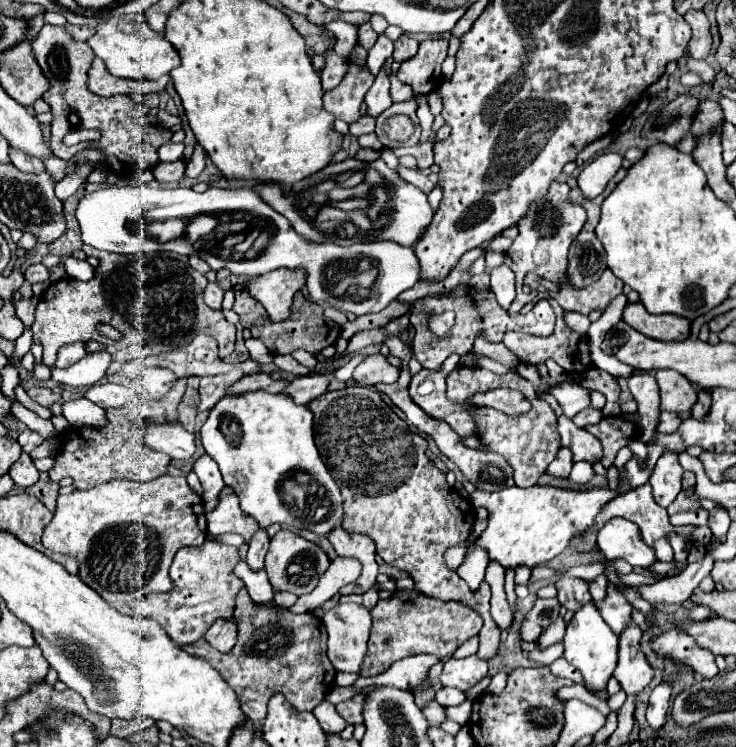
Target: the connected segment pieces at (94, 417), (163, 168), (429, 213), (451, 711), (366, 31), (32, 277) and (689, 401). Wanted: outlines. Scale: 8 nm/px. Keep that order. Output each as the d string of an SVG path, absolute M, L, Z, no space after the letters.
M84 397L64 403L64 417L72 427L102 427L106 423L106 413Z
M176 159L176 161L158 163L152 169L152 173L154 173L154 179L158 183L174 183L174 181L180 181L184 177L184 167L186 167L186 163L182 159Z
M402 179L394 181L392 189L392 223L380 231L384 233L386 241L394 241L406 247L412 247L420 235L426 231L426 227L432 223L434 209L428 203L426 193L422 193L418 187L410 185Z
M464 703L464 705L458 705L458 707L448 707L446 713L448 713L448 719L452 719L460 725L466 725L468 719L470 719L470 709L472 709L472 705Z
M366 22L358 27L358 44L366 50L373 47L378 39L377 33L372 29L371 24Z
M38 263L38 265L30 265L30 267L24 271L24 279L26 279L28 283L46 281L46 279L48 279L48 267L44 267L42 263Z
M656 371L656 383L660 387L662 411L684 413L690 411L698 401L698 391L688 379L684 379L684 375L676 375L674 371Z

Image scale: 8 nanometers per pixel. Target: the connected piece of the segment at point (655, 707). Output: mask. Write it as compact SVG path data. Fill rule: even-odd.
M660 683L650 693L650 703L648 703L646 719L648 719L648 725L654 731L660 731L666 725L666 711L670 707L670 693L672 693L672 687L668 683Z

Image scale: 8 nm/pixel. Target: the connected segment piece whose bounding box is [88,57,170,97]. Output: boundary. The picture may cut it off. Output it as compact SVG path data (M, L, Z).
M98 57L92 61L92 67L88 69L88 89L102 97L112 97L118 93L124 93L124 95L158 93L166 87L168 81L170 81L168 75L164 75L156 81L132 81L132 79L114 77L108 73L108 69L104 67L104 61Z

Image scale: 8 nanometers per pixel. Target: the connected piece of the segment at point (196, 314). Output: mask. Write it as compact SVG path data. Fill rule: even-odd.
M96 251L100 265L90 281L83 282L68 276L52 283L40 299L36 309L36 321L32 325L32 341L44 347L44 363L54 365L56 353L66 343L98 341L108 347L108 353L116 361L132 361L138 357L158 355L164 351L184 349L194 335L212 335L220 345L220 357L228 357L234 351L236 329L230 325L222 311L206 307L202 293L208 279L190 267L188 257L160 255L112 255ZM98 323L112 325L122 333L118 341L112 341L96 329Z

